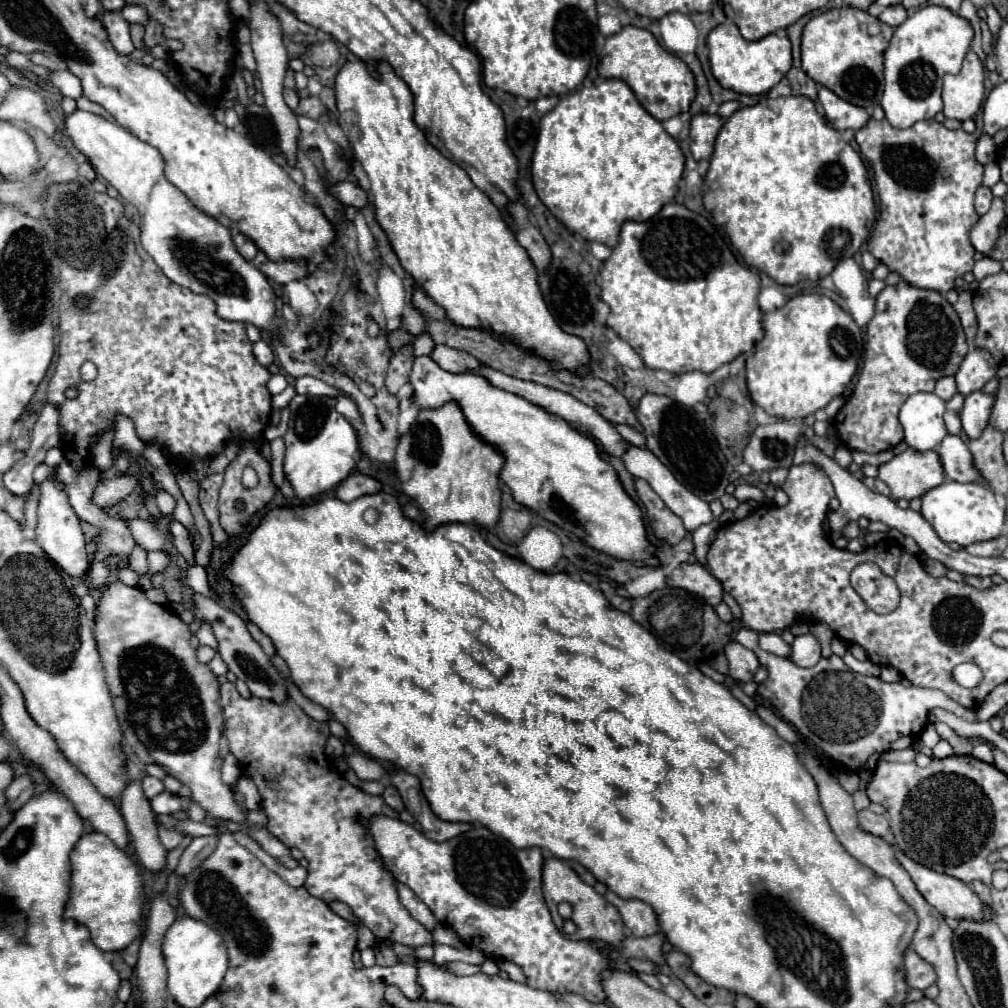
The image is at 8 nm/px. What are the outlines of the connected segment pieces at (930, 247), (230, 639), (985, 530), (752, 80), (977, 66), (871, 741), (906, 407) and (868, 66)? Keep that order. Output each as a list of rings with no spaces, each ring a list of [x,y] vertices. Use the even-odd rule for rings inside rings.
[[[871,119],[855,133],[863,157],[873,167],[875,185],[879,193],[879,217],[875,231],[867,243],[869,253],[885,263],[889,271],[897,271],[903,281],[921,287],[935,289],[947,295],[955,287],[955,279],[973,269],[973,245],[969,241],[969,229],[977,221],[973,207],[975,191],[981,187],[983,165],[975,159],[977,135],[969,135],[963,129],[951,131],[935,119],[919,121],[907,129],[895,129],[887,119]]]
[[[195,593],[193,595],[193,605],[191,605],[191,611],[193,611],[193,617],[195,621],[199,623],[209,623],[211,629],[213,629],[213,635],[217,639],[217,653],[221,655],[221,659],[227,663],[229,671],[233,671],[239,679],[243,679],[249,687],[249,691],[257,697],[263,697],[263,699],[269,699],[269,701],[275,701],[275,703],[283,703],[287,699],[287,691],[285,691],[285,685],[283,685],[283,677],[277,673],[275,667],[271,667],[269,663],[269,655],[263,653],[263,649],[253,641],[253,637],[249,635],[247,631],[247,625],[245,621],[231,613],[229,609],[221,607],[215,599],[211,597],[205,597],[205,595],[199,595]]]
[[[945,481],[929,489],[921,497],[921,515],[927,523],[931,523],[941,541],[959,543],[961,547],[967,547],[975,541],[995,539],[997,535],[1001,535],[1005,523],[1005,513],[1003,507],[997,503],[995,493],[981,483]]]
[[[731,21],[717,25],[709,33],[707,47],[709,47],[711,73],[721,83],[723,89],[731,87],[735,93],[745,93],[745,95],[767,93],[791,69],[791,41],[787,37],[769,33],[759,41],[745,41],[737,25]]]
[[[969,51],[957,75],[943,77],[943,113],[949,119],[965,121],[975,117],[985,97],[985,69],[981,59]]]
[[[741,629],[735,633],[735,641],[751,649],[759,663],[769,669],[767,687],[763,681],[759,695],[765,697],[803,739],[809,739],[813,747],[849,771],[861,771],[873,753],[911,747],[925,729],[929,711],[935,707],[951,711],[961,719],[977,721],[975,709],[961,707],[943,691],[917,685],[905,687],[901,683],[887,683],[881,677],[853,673],[837,655],[805,669],[787,657],[775,657],[759,649],[755,631]]]
[[[935,393],[911,395],[899,411],[899,421],[905,429],[905,443],[917,451],[939,447],[941,439],[947,435],[943,413],[945,401]]]
[[[841,7],[841,9],[829,9],[821,15],[815,15],[809,19],[809,23],[803,27],[803,37],[801,37],[801,59],[803,59],[803,71],[815,81],[821,83],[823,87],[831,89],[835,95],[841,99],[865,107],[871,111],[883,95],[883,51],[887,49],[889,41],[893,37],[893,27],[881,23],[877,17],[869,15],[867,11],[855,9],[855,7]],[[877,23],[881,31],[877,35],[869,33],[869,25]]]

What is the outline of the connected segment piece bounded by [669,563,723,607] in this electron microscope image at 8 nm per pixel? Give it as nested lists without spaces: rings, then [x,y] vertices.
[[[681,563],[673,571],[669,571],[669,579],[675,587],[697,593],[709,605],[719,605],[723,601],[721,583],[699,563]]]

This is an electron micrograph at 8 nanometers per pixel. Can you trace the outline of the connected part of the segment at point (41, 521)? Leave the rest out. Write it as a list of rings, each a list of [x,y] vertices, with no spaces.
[[[47,477],[41,483],[41,499],[37,509],[37,529],[35,529],[35,543],[43,547],[43,551],[73,579],[83,577],[89,573],[89,559],[85,551],[83,533],[79,527],[79,517],[69,507],[69,501],[65,499],[65,491],[61,487],[53,487],[51,477]]]

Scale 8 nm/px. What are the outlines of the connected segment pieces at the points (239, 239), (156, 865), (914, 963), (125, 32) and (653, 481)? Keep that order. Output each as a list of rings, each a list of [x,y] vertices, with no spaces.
[[[233,231],[233,241],[235,241],[235,245],[237,245],[237,251],[247,259],[247,261],[251,261],[255,255],[257,255],[257,245],[249,239],[249,237],[245,237],[243,233],[239,233],[239,231]]]
[[[129,781],[125,785],[121,793],[121,815],[131,833],[139,863],[149,871],[163,869],[167,851],[157,839],[157,823],[153,823],[155,815],[139,781]]]
[[[907,949],[903,955],[903,971],[905,971],[905,981],[911,989],[927,989],[929,985],[935,983],[935,971],[925,963],[913,949]]]
[[[105,11],[103,13],[103,23],[105,23],[109,39],[111,39],[113,47],[117,49],[117,53],[129,55],[131,51],[135,51],[133,41],[131,41],[129,23],[121,17],[121,13],[117,13],[117,11]]]
[[[629,445],[629,447],[625,449],[625,453],[623,453],[623,463],[625,463],[625,467],[627,467],[627,471],[629,471],[631,475],[635,475],[635,477],[639,477],[639,479],[645,479],[645,481],[653,487],[653,491],[665,501],[665,505],[667,505],[675,515],[679,515],[679,517],[683,519],[683,525],[685,525],[687,531],[693,531],[693,529],[697,529],[699,525],[713,521],[713,513],[711,513],[709,505],[707,505],[703,499],[697,499],[697,495],[693,495],[689,489],[685,489],[685,487],[673,477],[673,473],[671,473],[649,449],[643,449],[643,447],[637,447],[637,445]]]

